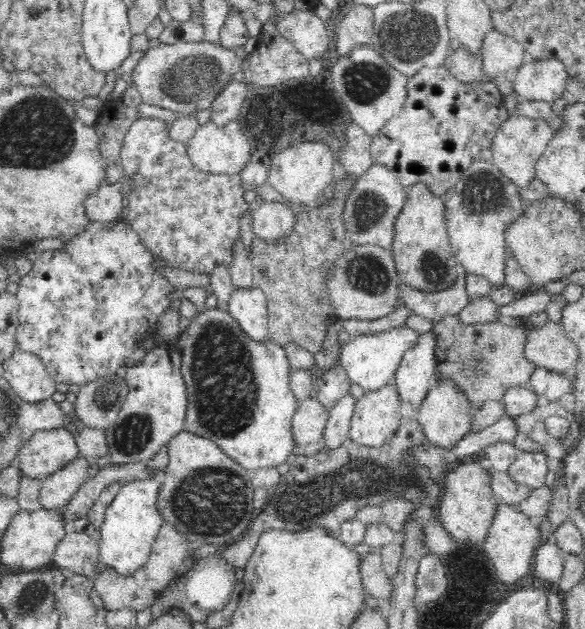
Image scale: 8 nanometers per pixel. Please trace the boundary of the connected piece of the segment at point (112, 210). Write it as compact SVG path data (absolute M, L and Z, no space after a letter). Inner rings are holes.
M122 180L110 184L103 181L101 186L83 201L88 219L112 221L120 217L125 212L123 206L127 204L125 189Z

